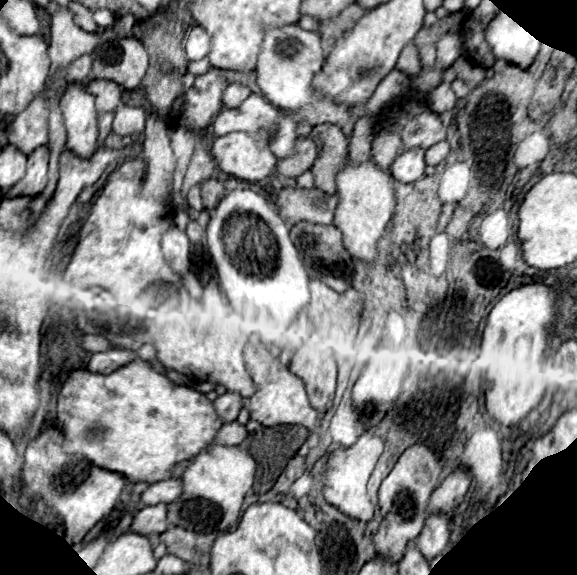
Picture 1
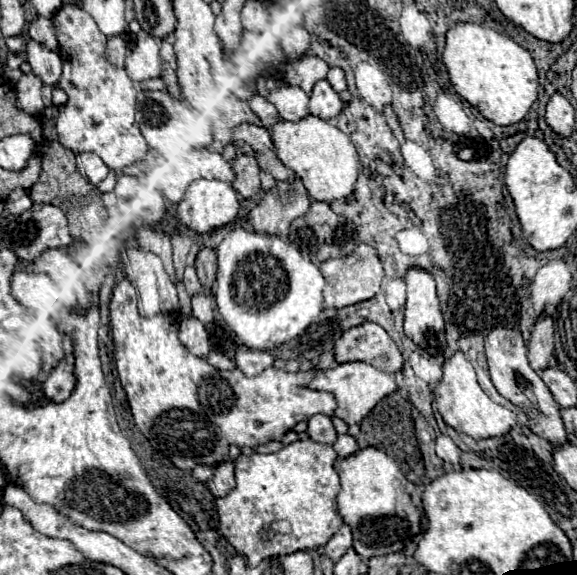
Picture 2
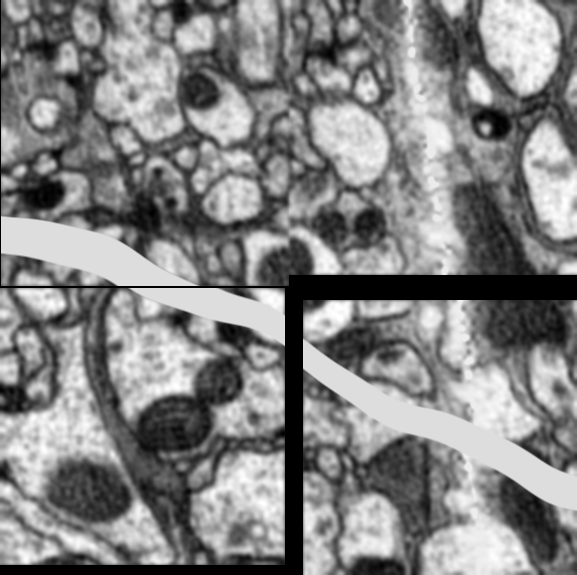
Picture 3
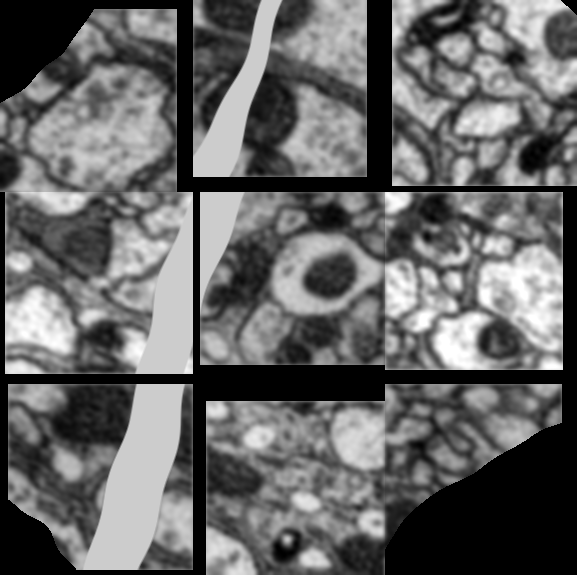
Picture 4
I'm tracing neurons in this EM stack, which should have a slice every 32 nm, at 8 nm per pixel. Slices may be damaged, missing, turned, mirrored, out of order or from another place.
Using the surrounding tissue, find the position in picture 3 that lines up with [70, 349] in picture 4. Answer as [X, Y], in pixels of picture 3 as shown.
[494, 371]

